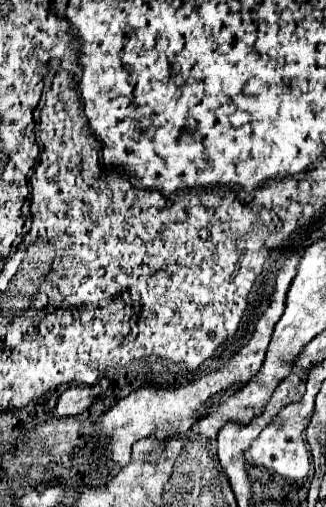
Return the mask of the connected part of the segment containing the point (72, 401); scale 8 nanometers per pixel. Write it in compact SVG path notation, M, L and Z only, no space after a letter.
M70 387L66 389L56 405L56 415L58 417L74 417L86 411L92 401L96 399L96 389L94 387Z

